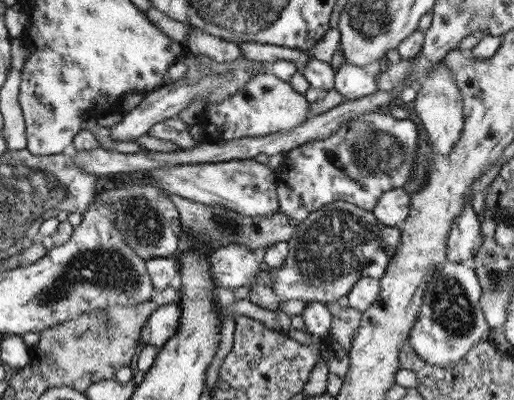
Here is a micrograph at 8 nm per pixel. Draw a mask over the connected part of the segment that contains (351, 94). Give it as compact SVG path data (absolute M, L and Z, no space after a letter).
M384 60L372 61L364 67L345 61L335 72L334 89L346 100L354 100L360 97L374 94L378 90L376 78L385 66Z

